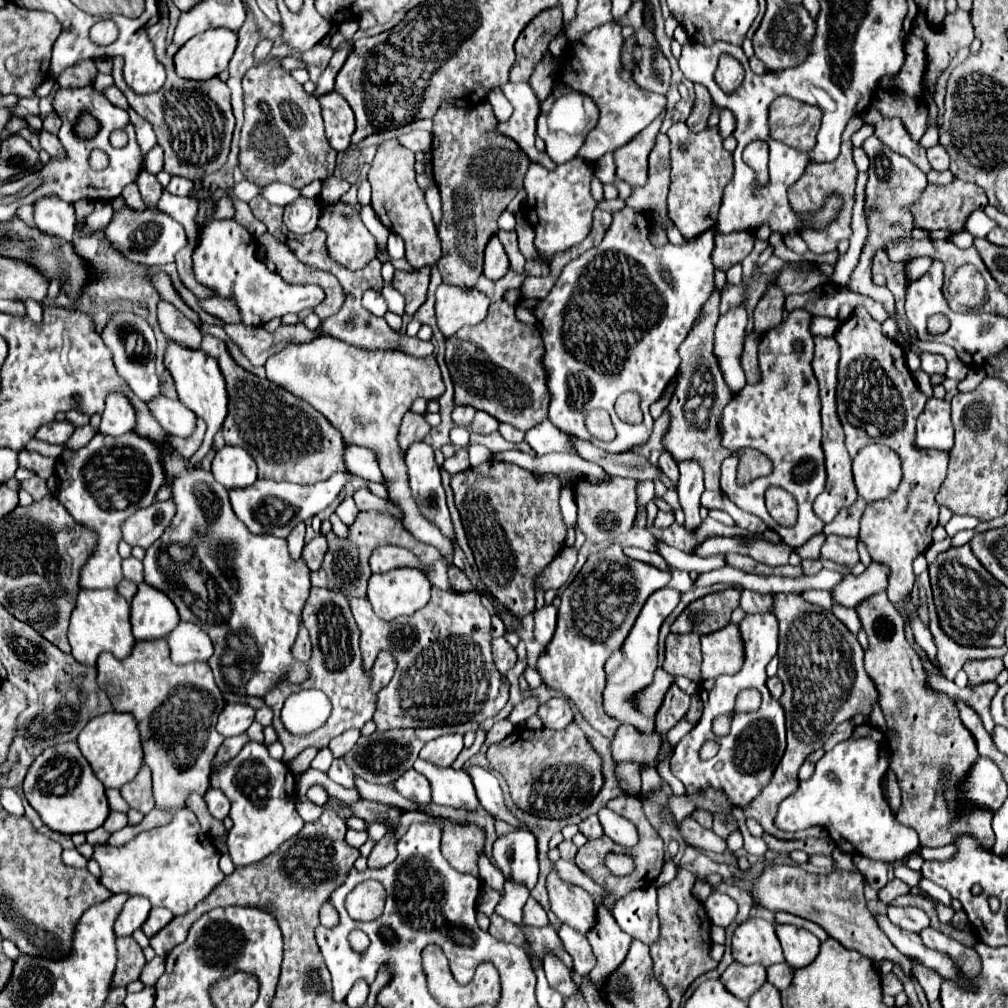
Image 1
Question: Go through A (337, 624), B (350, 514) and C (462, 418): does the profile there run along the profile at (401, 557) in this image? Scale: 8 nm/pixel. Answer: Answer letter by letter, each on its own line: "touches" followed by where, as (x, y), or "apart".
A: apart
B: apart
C: apart

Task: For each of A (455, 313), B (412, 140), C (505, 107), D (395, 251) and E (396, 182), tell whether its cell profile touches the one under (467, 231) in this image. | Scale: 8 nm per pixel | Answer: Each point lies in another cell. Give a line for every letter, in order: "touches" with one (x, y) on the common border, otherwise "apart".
A: touches (458, 286)
B: touches (431, 141)
C: touches (492, 110)
D: apart
E: touches (440, 244)

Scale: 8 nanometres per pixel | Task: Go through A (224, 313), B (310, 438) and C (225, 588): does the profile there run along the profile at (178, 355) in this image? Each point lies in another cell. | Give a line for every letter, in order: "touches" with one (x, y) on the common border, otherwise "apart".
A: apart
B: touches (224, 380)
C: touches (191, 466)

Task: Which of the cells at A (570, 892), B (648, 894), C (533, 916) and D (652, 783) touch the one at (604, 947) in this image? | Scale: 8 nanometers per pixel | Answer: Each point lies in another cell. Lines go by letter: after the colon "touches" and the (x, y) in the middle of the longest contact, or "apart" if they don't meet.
A: touches (595, 917)
B: touches (620, 926)
C: apart
D: apart

